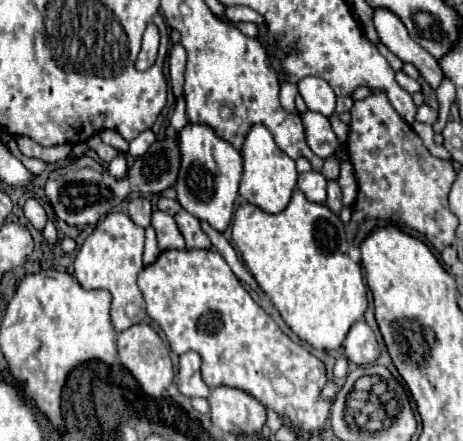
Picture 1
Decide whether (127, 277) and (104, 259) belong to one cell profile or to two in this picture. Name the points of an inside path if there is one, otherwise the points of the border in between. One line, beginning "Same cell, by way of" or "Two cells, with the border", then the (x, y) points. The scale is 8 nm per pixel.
Same cell, by way of (116, 271)

